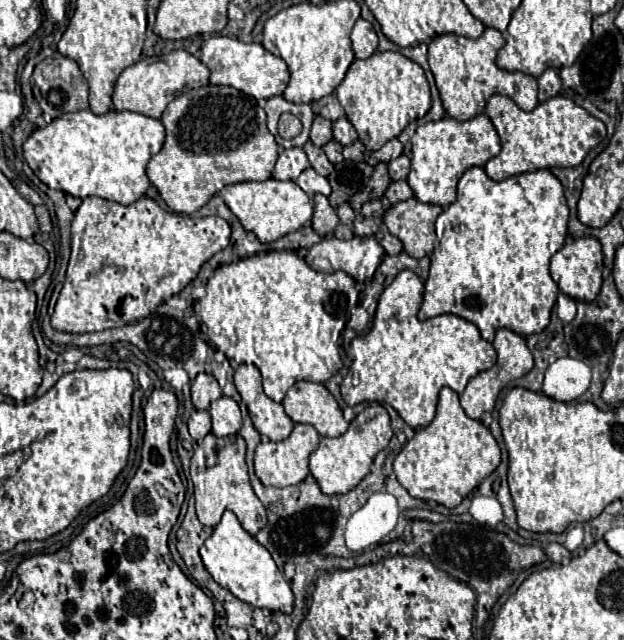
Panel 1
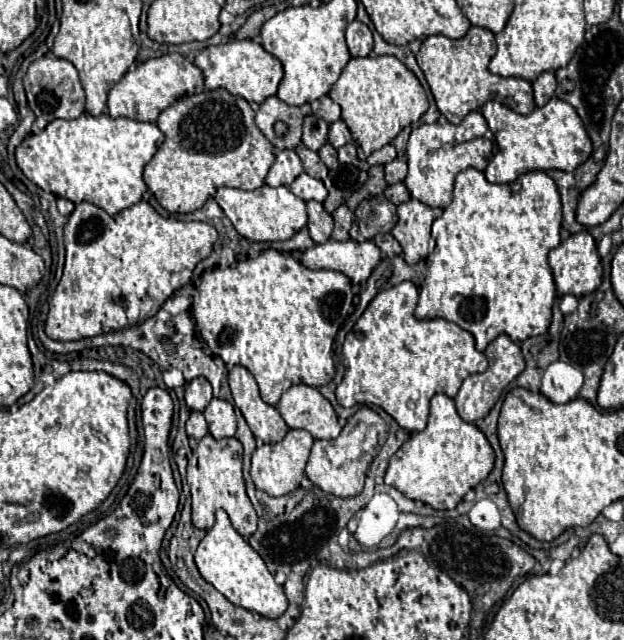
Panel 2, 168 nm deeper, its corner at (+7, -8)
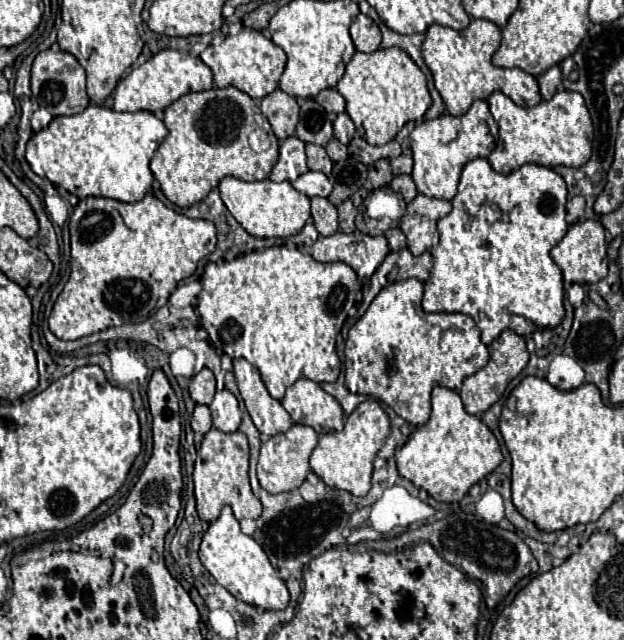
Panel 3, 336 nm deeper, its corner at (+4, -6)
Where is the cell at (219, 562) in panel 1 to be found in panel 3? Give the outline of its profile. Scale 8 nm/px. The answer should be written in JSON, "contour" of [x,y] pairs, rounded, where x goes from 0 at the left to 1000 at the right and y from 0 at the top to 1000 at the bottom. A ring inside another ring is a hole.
{"contour":[[[359,791],[353,809],[337,819],[330,828],[321,859],[317,859],[324,884],[343,900],[343,906],[359,916],[378,938],[388,938],[394,944],[423,950],[423,953],[455,953],[465,941],[458,909],[449,903],[449,897],[436,888],[426,863],[410,850],[404,838],[394,838],[385,831],[385,819],[372,803],[369,791]]]}

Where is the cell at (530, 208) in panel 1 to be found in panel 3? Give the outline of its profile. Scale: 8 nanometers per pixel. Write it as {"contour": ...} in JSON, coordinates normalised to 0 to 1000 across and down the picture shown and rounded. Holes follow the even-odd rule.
{"contour":[[[763,247],[763,250],[750,253],[740,266],[734,303],[724,309],[724,328],[721,328],[718,338],[712,338],[702,347],[705,378],[702,378],[699,388],[689,391],[692,403],[696,403],[696,416],[692,416],[686,441],[679,441],[679,466],[676,466],[679,488],[737,488],[737,491],[753,494],[763,503],[763,509],[769,513],[776,538],[785,538],[792,528],[798,528],[804,516],[821,516],[830,525],[846,525],[846,522],[869,516],[869,513],[891,513],[904,497],[904,478],[901,478],[901,472],[904,472],[904,441],[901,441],[901,422],[881,403],[881,391],[910,363],[910,350],[907,350],[904,341],[907,341],[907,284],[885,263],[862,259],[862,256],[840,256],[837,263],[824,266],[817,272],[798,272],[798,269],[788,266],[788,259],[782,256],[779,247]]]}

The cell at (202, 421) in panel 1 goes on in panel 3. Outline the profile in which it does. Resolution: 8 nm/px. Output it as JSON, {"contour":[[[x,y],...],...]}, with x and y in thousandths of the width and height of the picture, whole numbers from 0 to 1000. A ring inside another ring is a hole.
{"contour":[[[314,634],[304,663],[308,663],[308,672],[314,672],[321,678],[330,678],[340,669],[340,653],[337,653],[333,634]]]}

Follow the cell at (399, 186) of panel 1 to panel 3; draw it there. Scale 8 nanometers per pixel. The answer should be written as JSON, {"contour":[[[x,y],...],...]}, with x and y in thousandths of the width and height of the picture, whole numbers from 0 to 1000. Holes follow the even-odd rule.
{"contour":[[[654,272],[631,275],[631,281],[625,284],[625,294],[628,294],[631,300],[644,303],[644,309],[647,309],[651,316],[663,313],[663,309],[667,309],[667,303],[670,303],[670,297],[667,297],[667,288],[663,288],[663,281],[660,281]]]}

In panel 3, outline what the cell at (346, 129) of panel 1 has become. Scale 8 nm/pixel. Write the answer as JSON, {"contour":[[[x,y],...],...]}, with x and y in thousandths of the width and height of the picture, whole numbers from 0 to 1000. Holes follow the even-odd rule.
{"contour":[[[554,175],[538,181],[538,188],[535,188],[535,213],[548,225],[558,225],[564,219],[564,213],[567,213],[567,191],[561,188],[561,181]]]}

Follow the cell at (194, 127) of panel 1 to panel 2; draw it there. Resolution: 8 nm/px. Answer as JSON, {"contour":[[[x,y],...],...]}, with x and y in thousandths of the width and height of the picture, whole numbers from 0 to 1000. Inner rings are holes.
{"contour":[[[325,141],[300,156],[274,163],[252,184],[264,219],[229,272],[252,316],[277,334],[296,334],[319,328],[351,291],[389,297],[418,294],[441,241],[438,225],[412,200],[399,159],[361,141]]]}

